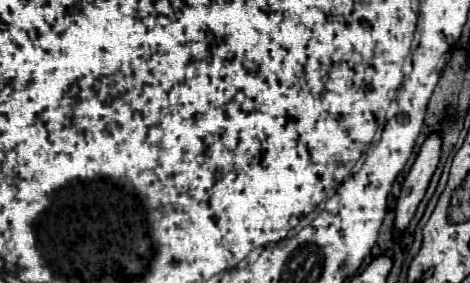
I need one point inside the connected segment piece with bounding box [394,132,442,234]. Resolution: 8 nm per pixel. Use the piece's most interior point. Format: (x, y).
(418, 178)

